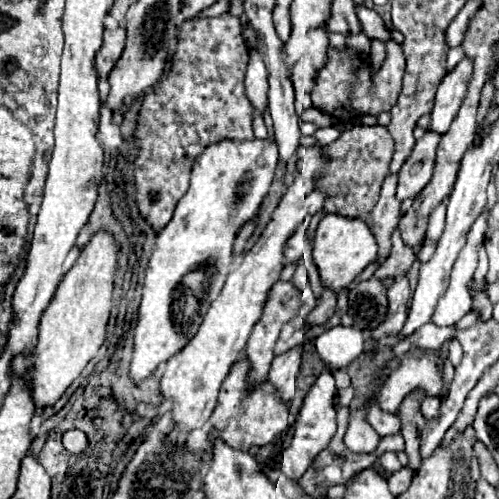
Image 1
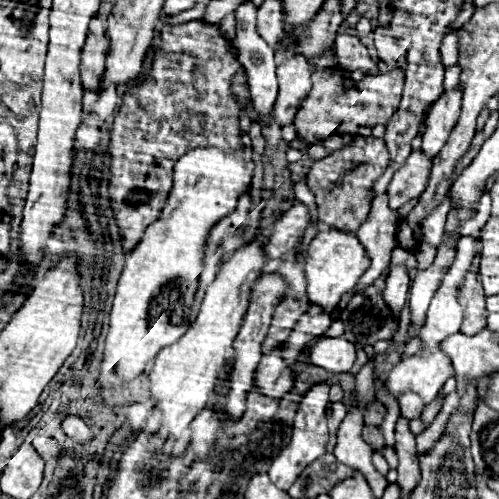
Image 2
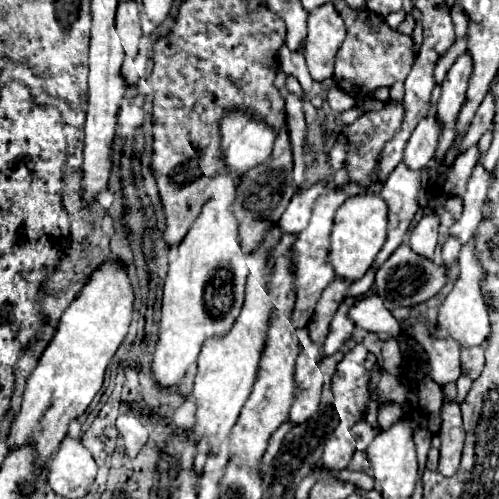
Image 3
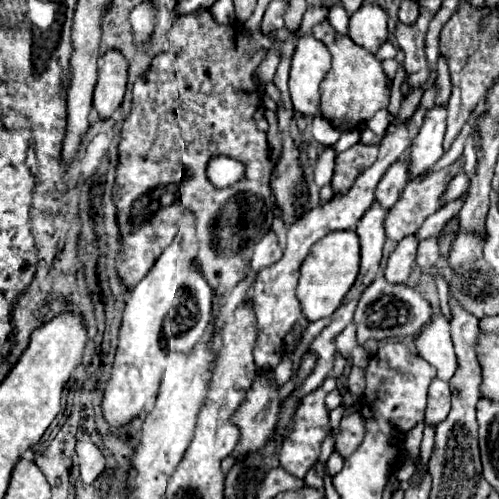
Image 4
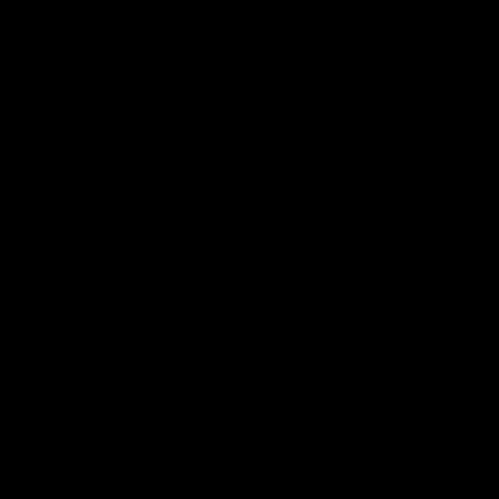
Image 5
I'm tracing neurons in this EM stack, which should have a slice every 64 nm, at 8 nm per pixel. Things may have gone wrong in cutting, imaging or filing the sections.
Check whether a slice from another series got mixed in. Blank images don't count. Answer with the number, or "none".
none

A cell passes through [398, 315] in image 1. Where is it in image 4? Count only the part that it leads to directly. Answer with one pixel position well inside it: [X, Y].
[399, 265]

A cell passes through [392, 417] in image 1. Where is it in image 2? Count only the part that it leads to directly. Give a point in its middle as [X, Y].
[373, 437]

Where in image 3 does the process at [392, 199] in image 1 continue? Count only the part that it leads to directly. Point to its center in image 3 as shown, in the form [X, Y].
[400, 193]

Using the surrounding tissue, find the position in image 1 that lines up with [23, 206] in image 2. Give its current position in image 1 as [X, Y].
[42, 209]

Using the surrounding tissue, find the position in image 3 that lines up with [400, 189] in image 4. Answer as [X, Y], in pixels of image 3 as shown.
[422, 155]

